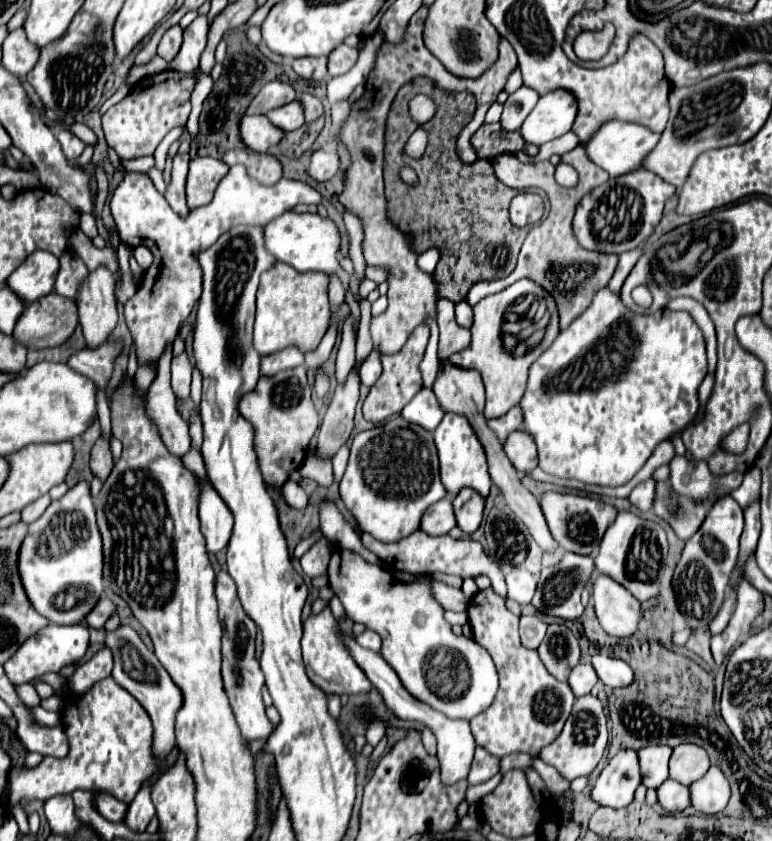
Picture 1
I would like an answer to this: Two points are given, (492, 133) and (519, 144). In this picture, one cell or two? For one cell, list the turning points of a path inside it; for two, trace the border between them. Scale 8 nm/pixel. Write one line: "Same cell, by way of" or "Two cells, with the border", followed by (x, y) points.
Same cell, by way of (506, 136)

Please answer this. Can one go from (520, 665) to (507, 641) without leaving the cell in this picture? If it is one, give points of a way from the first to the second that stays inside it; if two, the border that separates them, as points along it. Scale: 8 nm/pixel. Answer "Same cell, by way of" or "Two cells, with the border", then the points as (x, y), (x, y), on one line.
Same cell, by way of (516, 653)

